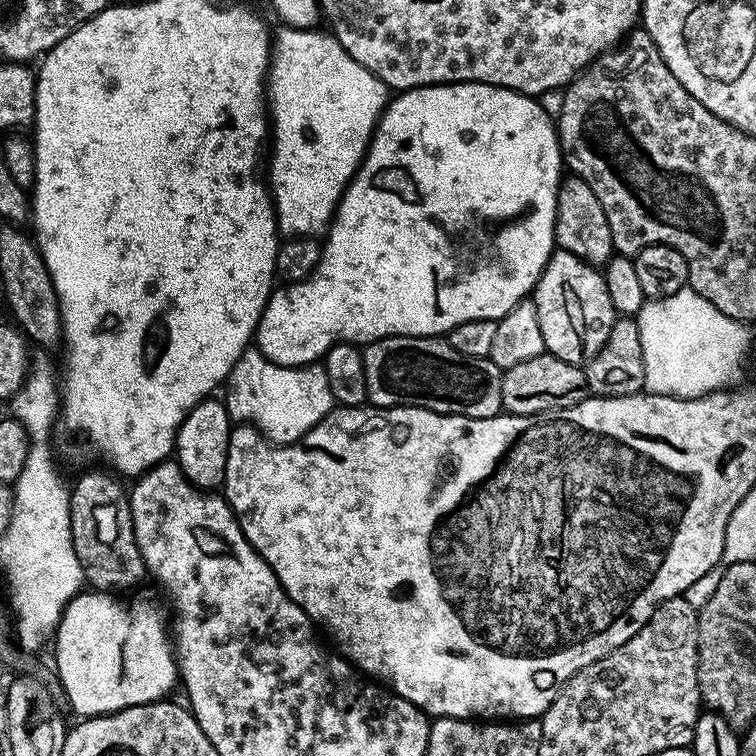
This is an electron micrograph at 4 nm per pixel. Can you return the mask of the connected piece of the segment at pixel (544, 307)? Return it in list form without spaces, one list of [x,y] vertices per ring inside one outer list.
[[[553,251],[530,298],[538,310],[538,326],[542,326],[545,349],[562,358],[562,362],[587,365],[598,350],[602,350],[618,319],[606,290],[603,271],[569,252]]]

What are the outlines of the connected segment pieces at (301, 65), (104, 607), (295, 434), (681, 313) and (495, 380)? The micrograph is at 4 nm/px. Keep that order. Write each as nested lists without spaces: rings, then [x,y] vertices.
[[[287,26],[275,29],[272,58],[268,66],[266,108],[274,121],[274,139],[271,141],[272,165],[269,168],[267,165],[266,180],[276,210],[277,229],[288,238],[319,237],[327,233],[342,194],[368,153],[368,145],[376,133],[376,124],[390,99],[388,85],[370,74],[366,66],[354,62],[354,58],[342,50],[331,31],[320,31],[316,28]]]
[[[84,590],[66,606],[66,610],[60,619],[60,625],[56,627],[54,645],[56,644],[56,672],[60,675],[60,684],[72,703],[72,708],[77,712],[77,717],[107,716],[109,712],[120,712],[123,708],[129,708],[135,704],[152,704],[155,700],[163,700],[169,695],[175,684],[178,684],[178,660],[175,655],[164,656],[164,635],[169,635],[170,628],[164,625],[164,616],[156,604],[148,600],[136,600],[133,604],[123,604],[119,595],[99,590]]]
[[[255,346],[245,348],[226,381],[226,407],[233,421],[251,424],[276,446],[295,444],[334,407],[330,382],[319,363],[287,368],[267,360]]]
[[[685,286],[682,290],[678,290],[669,296],[645,299],[643,306],[636,313],[634,319],[638,330],[642,334],[642,358],[646,362],[646,382],[644,383],[644,387],[651,395],[681,396],[683,400],[689,400],[695,396],[709,396],[712,392],[723,392],[731,389],[733,386],[739,385],[743,381],[740,379],[744,376],[744,363],[747,362],[748,351],[752,348],[752,332],[748,329],[751,327],[745,321],[735,320],[726,314],[722,314],[722,310],[718,310],[718,306],[706,302],[706,298],[702,298],[702,294],[698,294],[693,288]]]
[[[387,336],[381,340],[376,340],[373,344],[363,345],[364,369],[366,370],[366,392],[368,394],[368,404],[373,408],[394,408],[397,406],[411,406],[414,408],[425,408],[441,412],[447,416],[465,416],[466,418],[490,418],[501,415],[504,403],[502,402],[502,369],[489,360],[487,356],[482,358],[466,358],[466,354],[458,354],[454,346],[450,346],[447,339],[434,336]]]

